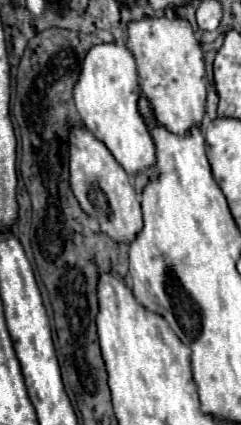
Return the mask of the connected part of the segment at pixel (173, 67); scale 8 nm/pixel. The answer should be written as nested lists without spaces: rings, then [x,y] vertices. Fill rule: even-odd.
[[[144,18],[130,22],[128,48],[134,52],[140,88],[150,102],[156,124],[178,136],[186,136],[192,126],[200,126],[206,112],[204,54],[188,20]]]

